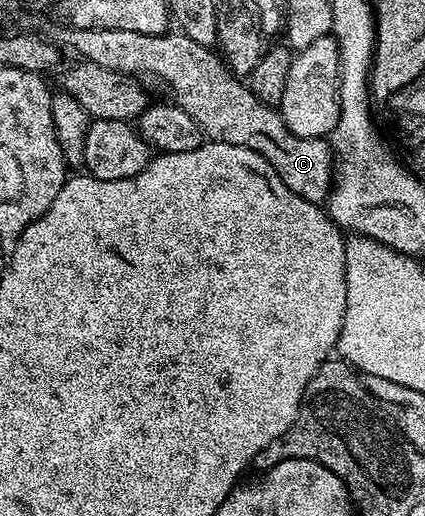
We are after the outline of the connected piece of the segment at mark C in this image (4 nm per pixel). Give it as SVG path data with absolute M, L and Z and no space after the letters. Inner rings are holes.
M71 28L63 36L62 43L72 48L76 52L76 57L93 62L97 66L105 66L109 70L125 76L142 77L142 72L147 76L152 76L155 80L160 80L165 87L171 91L170 99L197 126L201 126L204 137L211 142L225 142L233 146L245 146L245 150L253 150L253 154L261 154L273 170L293 190L293 194L301 194L309 202L322 205L331 194L333 177L337 171L337 160L333 155L333 149L326 139L301 138L285 126L278 107L261 102L251 93L250 88L238 75L227 66L224 58L218 51L212 50L208 45L201 42L193 42L185 33L178 30L168 30L162 36L146 36L137 34L133 30L81 30Z

